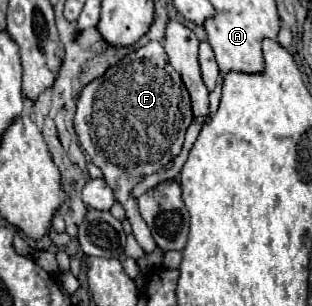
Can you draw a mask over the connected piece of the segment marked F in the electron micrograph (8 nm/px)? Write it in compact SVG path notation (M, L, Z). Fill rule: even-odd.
M149 41L141 49L125 55L107 69L105 77L87 83L79 95L73 121L79 143L115 191L115 199L123 205L133 225L133 235L145 253L155 251L155 241L147 223L139 217L137 199L131 191L143 177L167 167L179 155L191 121L191 101L187 97L183 101L183 81L169 65L159 41Z

